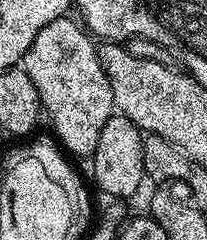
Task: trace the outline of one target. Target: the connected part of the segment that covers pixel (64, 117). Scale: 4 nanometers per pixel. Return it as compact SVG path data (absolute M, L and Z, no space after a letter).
M64 16L53 20L53 24L45 24L45 28L37 32L37 40L29 44L21 68L37 88L40 107L51 113L51 122L55 125L54 137L61 143L62 149L68 155L76 154L83 158L86 154L87 157L94 155L97 136L101 136L105 120L111 118L115 101L111 81L99 63L96 43L89 37L88 31L76 22L71 16Z

